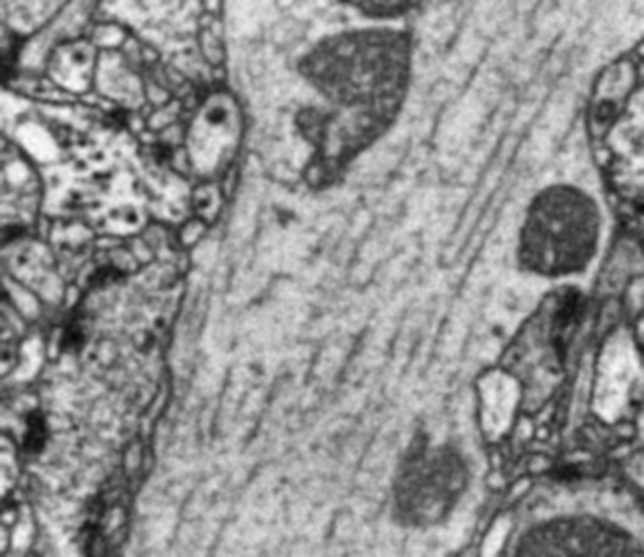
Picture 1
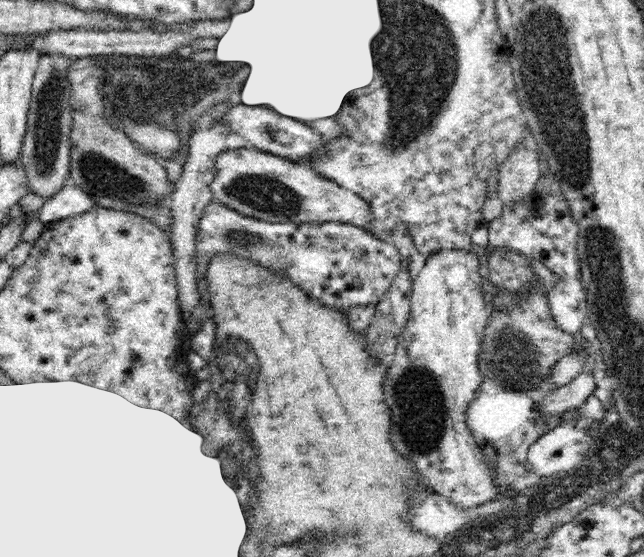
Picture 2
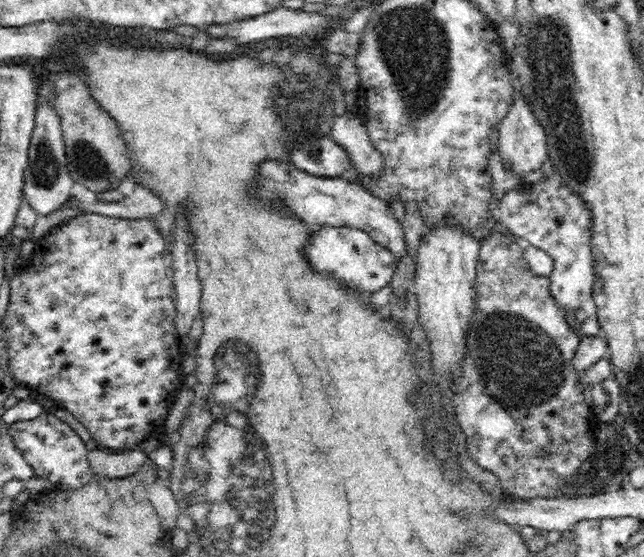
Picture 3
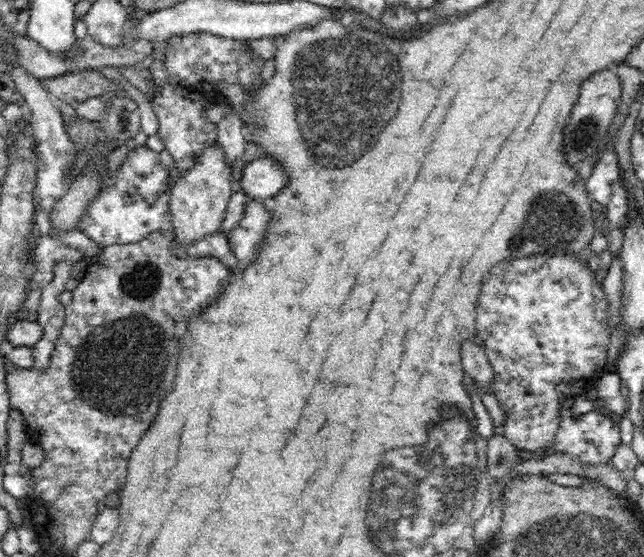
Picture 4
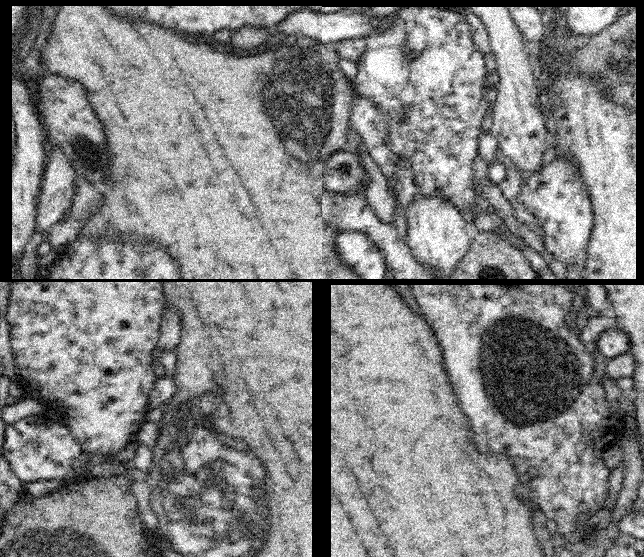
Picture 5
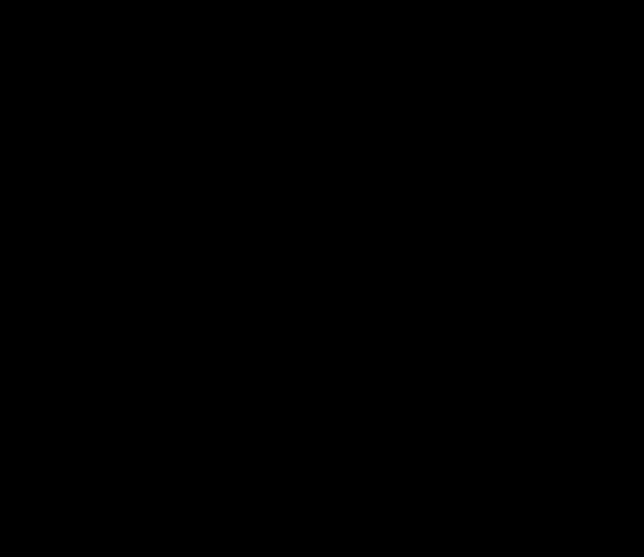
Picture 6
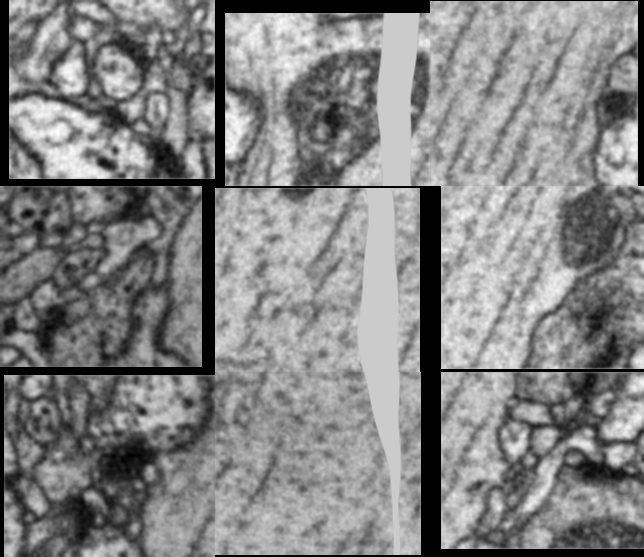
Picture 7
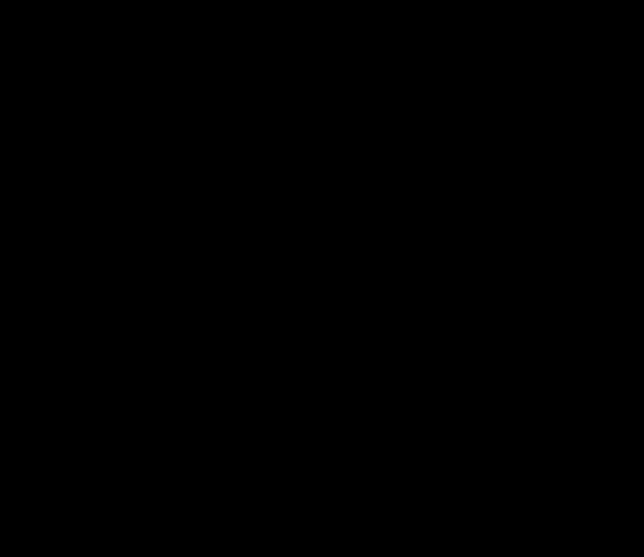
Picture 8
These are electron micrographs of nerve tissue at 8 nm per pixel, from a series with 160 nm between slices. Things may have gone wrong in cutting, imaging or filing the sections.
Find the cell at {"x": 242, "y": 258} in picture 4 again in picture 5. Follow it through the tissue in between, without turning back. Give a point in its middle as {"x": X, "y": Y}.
{"x": 360, "y": 248}

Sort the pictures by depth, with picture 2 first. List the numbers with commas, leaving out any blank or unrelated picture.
2, 3, 5, 4, 1, 7

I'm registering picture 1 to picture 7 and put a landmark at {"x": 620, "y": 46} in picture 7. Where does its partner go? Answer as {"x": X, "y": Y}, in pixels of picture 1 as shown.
{"x": 616, "y": 46}

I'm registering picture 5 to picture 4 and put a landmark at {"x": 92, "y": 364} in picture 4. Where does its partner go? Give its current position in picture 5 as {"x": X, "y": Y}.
{"x": 559, "y": 370}

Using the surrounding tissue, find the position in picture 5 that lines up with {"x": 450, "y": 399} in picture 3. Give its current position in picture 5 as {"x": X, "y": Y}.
{"x": 458, "y": 405}

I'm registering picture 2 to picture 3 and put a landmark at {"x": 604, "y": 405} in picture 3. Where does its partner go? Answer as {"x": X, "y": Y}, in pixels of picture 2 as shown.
{"x": 604, "y": 405}

